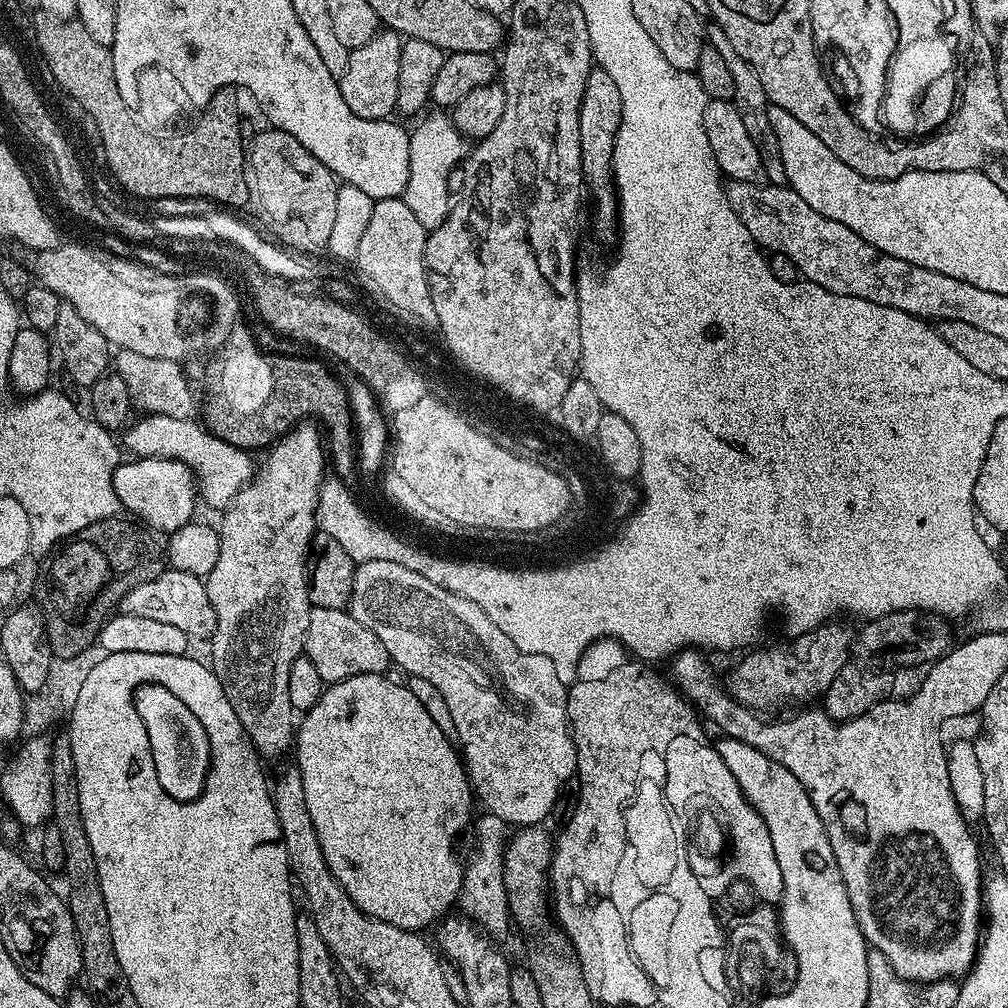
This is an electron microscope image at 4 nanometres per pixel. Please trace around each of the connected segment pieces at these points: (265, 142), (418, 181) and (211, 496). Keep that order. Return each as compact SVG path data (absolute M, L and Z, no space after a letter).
M269 127L249 143L244 157L246 170L247 207L264 223L269 237L281 240L285 249L296 254L323 253L330 242L330 229L337 211L338 181L331 170L322 166L298 138Z
M425 115L425 120L416 129L411 129L410 182L406 182L406 190L402 197L406 206L414 210L414 218L418 218L418 222L422 222L422 226L429 230L437 228L448 217L448 175L451 174L452 167L456 163L459 165L466 156L466 138L456 129L451 115L436 115L440 116Z
M164 414L139 417L141 420L127 425L122 436L122 444L128 448L133 457L146 459L172 459L184 463L195 476L198 485L198 496L201 501L208 503L212 508L227 509L228 505L248 485L254 475L254 463L247 451L230 446L230 442L222 442L212 432L204 427L199 419L166 418Z

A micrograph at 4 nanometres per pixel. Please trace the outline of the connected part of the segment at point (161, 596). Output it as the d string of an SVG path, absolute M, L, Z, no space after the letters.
M165 570L158 578L150 582L142 582L142 586L134 586L120 600L120 612L138 614L138 618L151 618L157 622L170 622L182 630L193 641L207 641L216 629L214 606L208 597L208 585L201 577L175 570Z

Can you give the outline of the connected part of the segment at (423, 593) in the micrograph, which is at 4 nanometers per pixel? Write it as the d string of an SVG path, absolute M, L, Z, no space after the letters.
M398 562L357 563L350 611L358 622L378 634L395 667L397 664L408 676L426 678L426 682L431 682L442 693L442 698L446 698L446 707L454 718L458 751L472 782L475 799L484 803L483 811L502 818L509 826L543 825L564 783L576 775L576 747L568 723L570 692L558 678L554 662L542 654L518 650L518 646L490 622L482 606L450 594L450 590L442 590L442 586L434 586L430 578L406 570L406 566L398 566Z

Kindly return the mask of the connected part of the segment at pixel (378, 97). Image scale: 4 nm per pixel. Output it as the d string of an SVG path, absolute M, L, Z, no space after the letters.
M381 30L374 38L370 38L370 42L349 51L346 74L338 79L342 98L346 98L346 106L350 106L358 118L382 120L396 112L401 43L399 32Z

